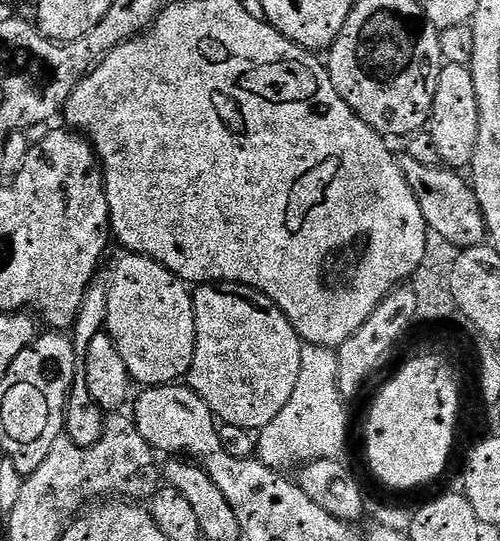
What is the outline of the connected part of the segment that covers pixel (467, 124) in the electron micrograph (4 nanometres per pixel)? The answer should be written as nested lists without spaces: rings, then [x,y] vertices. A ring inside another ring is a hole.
[[[446,64],[437,75],[437,92],[433,96],[429,133],[444,167],[463,172],[470,167],[473,152],[477,148],[477,128],[481,128],[481,116],[477,112],[477,88],[473,88],[470,66]]]

